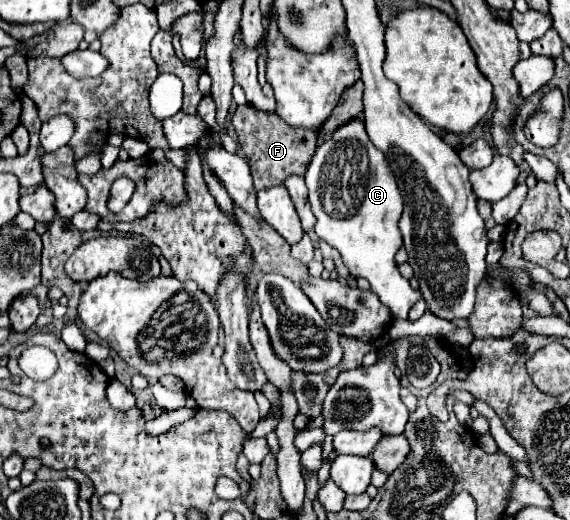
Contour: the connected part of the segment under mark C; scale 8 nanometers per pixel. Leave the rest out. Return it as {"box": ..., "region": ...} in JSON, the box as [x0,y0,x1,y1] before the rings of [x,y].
{"box":[304,120,420,320],"region":[[[350,120],[348,124],[340,126],[330,138],[326,138],[318,146],[304,178],[306,178],[306,186],[310,192],[312,212],[318,220],[316,222],[318,238],[326,240],[332,248],[336,248],[340,252],[346,268],[350,270],[350,274],[354,278],[366,278],[370,282],[370,290],[380,298],[382,304],[386,304],[390,308],[394,318],[398,318],[398,320],[408,318],[408,310],[420,298],[420,292],[410,288],[410,282],[400,276],[396,262],[394,262],[394,254],[402,246],[398,222],[402,216],[404,200],[402,200],[402,194],[394,180],[394,174],[388,168],[384,154],[374,148],[374,144],[370,142],[370,138],[364,130],[364,124],[360,120]]]}

